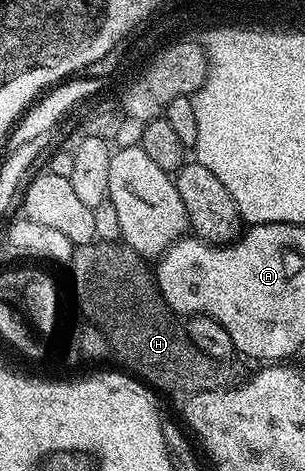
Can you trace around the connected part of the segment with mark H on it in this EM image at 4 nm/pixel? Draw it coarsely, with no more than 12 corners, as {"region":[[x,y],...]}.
{"region":[[124,241],[77,248],[85,310],[162,395],[224,390]]}

